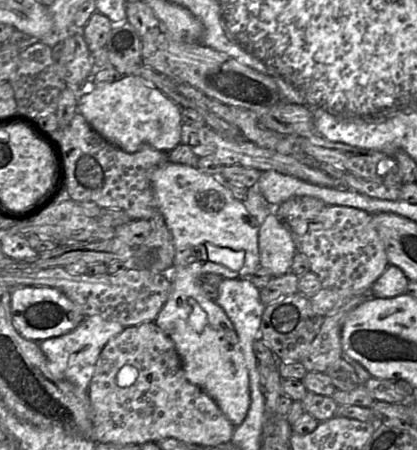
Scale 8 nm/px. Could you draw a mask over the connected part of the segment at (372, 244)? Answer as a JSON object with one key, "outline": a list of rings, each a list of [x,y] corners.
{"outline":[[[328,205],[310,222],[307,232],[294,236],[297,251],[304,253],[323,288],[367,294],[389,265],[373,214],[354,207]]]}

